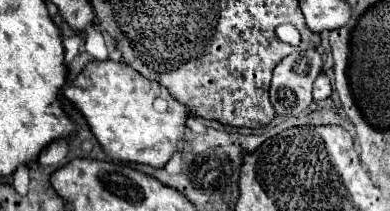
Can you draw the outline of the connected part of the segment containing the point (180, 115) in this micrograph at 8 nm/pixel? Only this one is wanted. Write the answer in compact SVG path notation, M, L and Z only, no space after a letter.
M112 60L88 62L74 80L74 84L68 86L68 90L64 90L64 98L86 118L90 132L100 142L106 154L122 162L140 162L140 164L150 164L154 168L164 166L170 160L170 156L176 152L178 140L184 138L186 116L190 112L184 104L176 102L162 84L146 80L142 74L138 74L134 68L130 68L124 62L112 62Z

